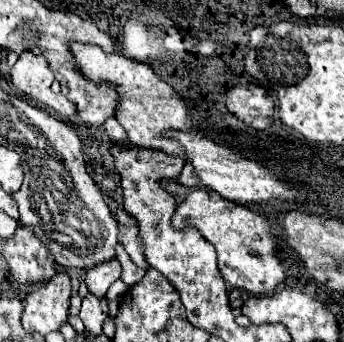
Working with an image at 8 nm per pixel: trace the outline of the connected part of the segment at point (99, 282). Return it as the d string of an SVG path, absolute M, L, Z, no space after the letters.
M110 259L110 261L104 261L96 267L92 267L86 275L86 285L90 289L90 293L94 293L96 297L104 297L108 287L120 279L120 273L122 273L122 265L120 261L116 259Z

